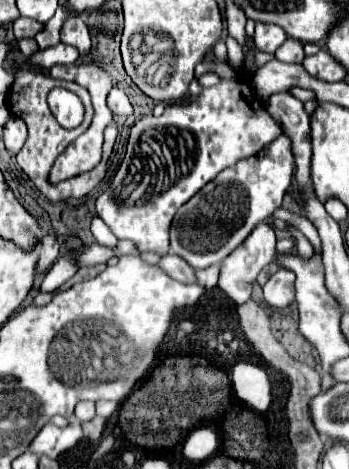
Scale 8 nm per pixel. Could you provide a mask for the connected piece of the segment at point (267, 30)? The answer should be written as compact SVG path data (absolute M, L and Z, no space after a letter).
M257 23L253 43L261 53L275 53L275 49L287 39L285 31L271 23Z

